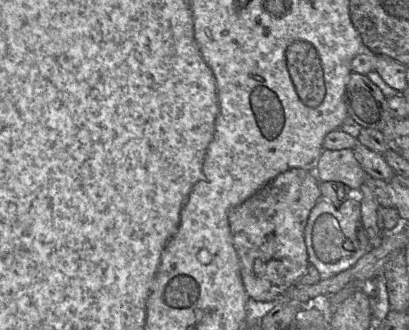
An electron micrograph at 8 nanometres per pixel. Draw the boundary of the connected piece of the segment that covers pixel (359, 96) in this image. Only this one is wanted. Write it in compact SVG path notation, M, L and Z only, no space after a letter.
M356 72L350 74L344 100L348 116L363 128L382 132L393 118L387 98L366 75Z

